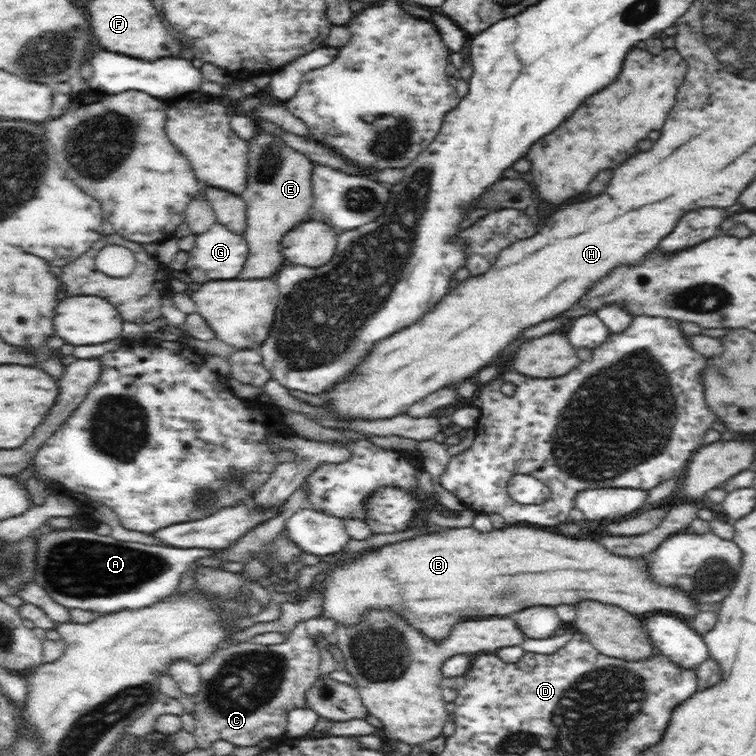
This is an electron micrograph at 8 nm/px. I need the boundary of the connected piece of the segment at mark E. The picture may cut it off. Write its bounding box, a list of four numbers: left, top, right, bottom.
[238,130,313,280]

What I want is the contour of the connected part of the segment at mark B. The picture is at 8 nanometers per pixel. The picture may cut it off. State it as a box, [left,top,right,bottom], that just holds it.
[320,526,701,640]

